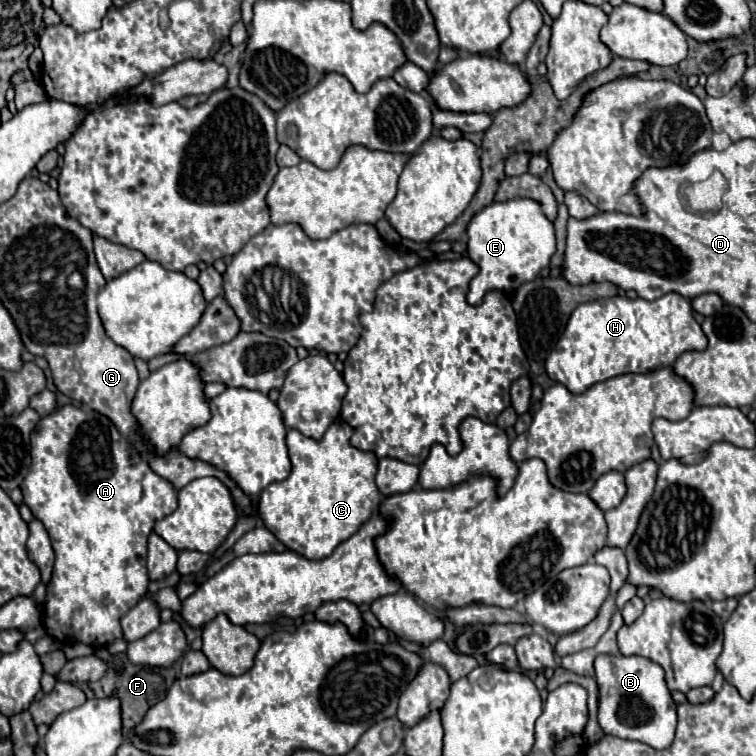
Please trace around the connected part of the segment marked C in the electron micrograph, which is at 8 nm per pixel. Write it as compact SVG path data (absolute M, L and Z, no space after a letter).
M344 422L332 424L320 442L306 438L298 430L290 428L286 434L286 446L288 446L290 462L292 462L292 472L286 480L270 484L260 494L258 512L260 512L260 520L264 522L264 526L286 548L290 548L306 558L318 560L318 558L330 556L340 542L348 540L376 512L376 508L382 500L382 494L378 492L378 488L374 484L378 458L372 452L362 452L358 448L352 448L350 436L352 436L352 428Z

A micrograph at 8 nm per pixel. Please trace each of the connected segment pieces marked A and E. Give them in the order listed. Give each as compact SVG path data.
M64 404L40 418L30 446L32 464L21 485L24 504L44 524L56 552L54 572L46 592L46 632L58 642L82 642L92 648L106 646L110 640L122 638L120 618L148 592L148 536L156 520L176 510L178 492L148 466L110 418L88 406Z
M512 198L492 202L480 210L468 226L468 256L478 264L480 272L472 278L468 302L480 304L488 290L514 290L522 282L534 280L548 266L556 252L554 222L548 220L542 206L530 198Z

